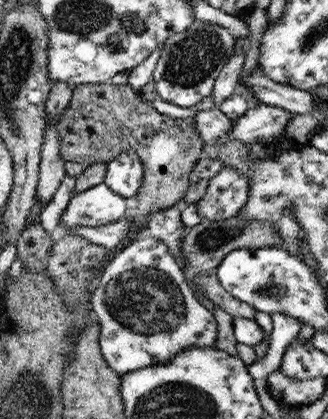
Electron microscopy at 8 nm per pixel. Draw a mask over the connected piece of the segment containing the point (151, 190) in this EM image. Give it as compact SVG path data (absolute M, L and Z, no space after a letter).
M111 82L74 85L72 101L65 113L61 115L56 126L60 140L61 159L65 162L75 161L88 167L96 163L108 163L126 151L134 151L134 155L138 155L138 159L142 161L145 176L136 195L138 206L135 209L127 209L125 213L127 220L137 223L136 239L147 234L148 215L150 213L183 201L187 187L190 185L190 174L200 162L200 153L205 142L191 120L160 115L154 107L150 107L142 101L124 101L124 87L124 85L113 85Z

